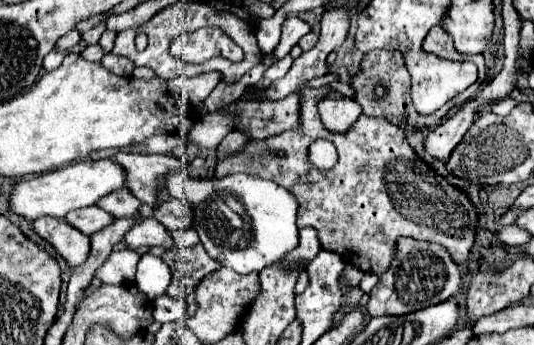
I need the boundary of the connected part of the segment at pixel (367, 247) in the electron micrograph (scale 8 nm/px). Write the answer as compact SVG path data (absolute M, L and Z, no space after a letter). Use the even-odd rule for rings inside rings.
M328 86L320 90L300 90L304 94L304 110L300 112L300 126L296 130L288 130L284 134L270 136L266 140L252 140L244 149L244 152L232 158L226 158L216 166L216 178L224 178L228 174L236 172L246 172L258 178L272 180L276 184L282 184L288 192L294 194L298 200L298 226L314 226L318 230L318 238L324 250L336 252L344 264L352 264L362 272L368 274L384 274L388 268L388 262L392 260L392 250L396 244L396 238L400 236L414 236L418 240L430 240L430 242L440 242L442 246L448 248L452 258L456 258L458 264L468 262L472 248L476 244L476 224L478 224L478 210L472 204L470 196L450 184L444 176L438 176L428 164L410 148L406 142L404 130L390 120L384 118L370 118L370 116L360 116L356 126L348 130L346 134L332 134L330 130L324 128L316 104L322 100L322 96L328 92ZM326 138L330 140L336 150L338 150L338 164L332 170L320 172L314 166L306 166L306 148L318 140Z

